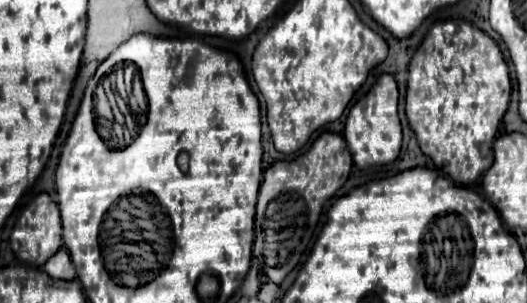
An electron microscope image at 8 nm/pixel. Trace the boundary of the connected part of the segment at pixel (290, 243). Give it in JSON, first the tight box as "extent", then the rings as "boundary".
{"extent":[252,132,352,284],"boundary":[[[322,132],[304,156],[294,160],[278,160],[264,172],[258,194],[254,228],[256,240],[252,252],[258,258],[262,272],[272,282],[280,284],[284,276],[300,262],[300,256],[312,240],[324,202],[346,182],[350,168],[352,154],[346,140],[336,132]]]}

